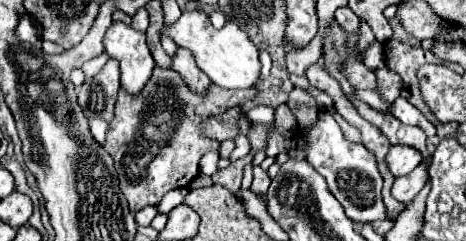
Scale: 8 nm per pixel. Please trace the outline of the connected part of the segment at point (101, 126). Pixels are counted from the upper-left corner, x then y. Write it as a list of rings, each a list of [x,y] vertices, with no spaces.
[[[92,118],[92,120],[90,120],[90,130],[92,130],[92,136],[94,136],[100,144],[104,144],[104,136],[106,136],[106,130],[108,130],[108,122],[98,120],[98,118]]]

